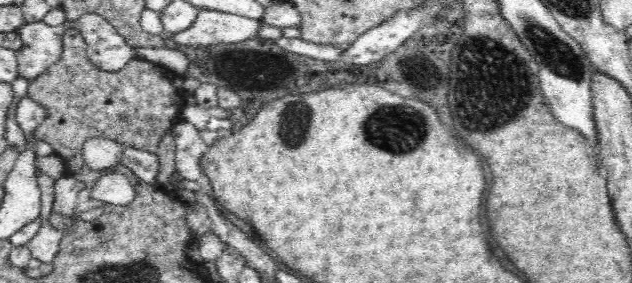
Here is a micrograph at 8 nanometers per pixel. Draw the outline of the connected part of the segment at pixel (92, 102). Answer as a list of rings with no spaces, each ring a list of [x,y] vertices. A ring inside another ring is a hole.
[[[73,27],[63,33],[62,41],[61,58],[41,76],[29,82],[28,95],[46,110],[43,123],[34,130],[33,134],[36,140],[48,142],[54,153],[63,158],[67,176],[73,176],[80,182],[91,184],[95,188],[95,182],[103,176],[103,172],[93,171],[87,165],[83,156],[83,144],[89,138],[108,138],[125,146],[156,153],[162,136],[171,130],[175,123],[182,120],[181,111],[188,105],[186,101],[188,92],[183,89],[183,76],[163,65],[145,59],[135,58],[117,72],[107,72],[101,69],[98,64],[89,60],[87,41]]]

